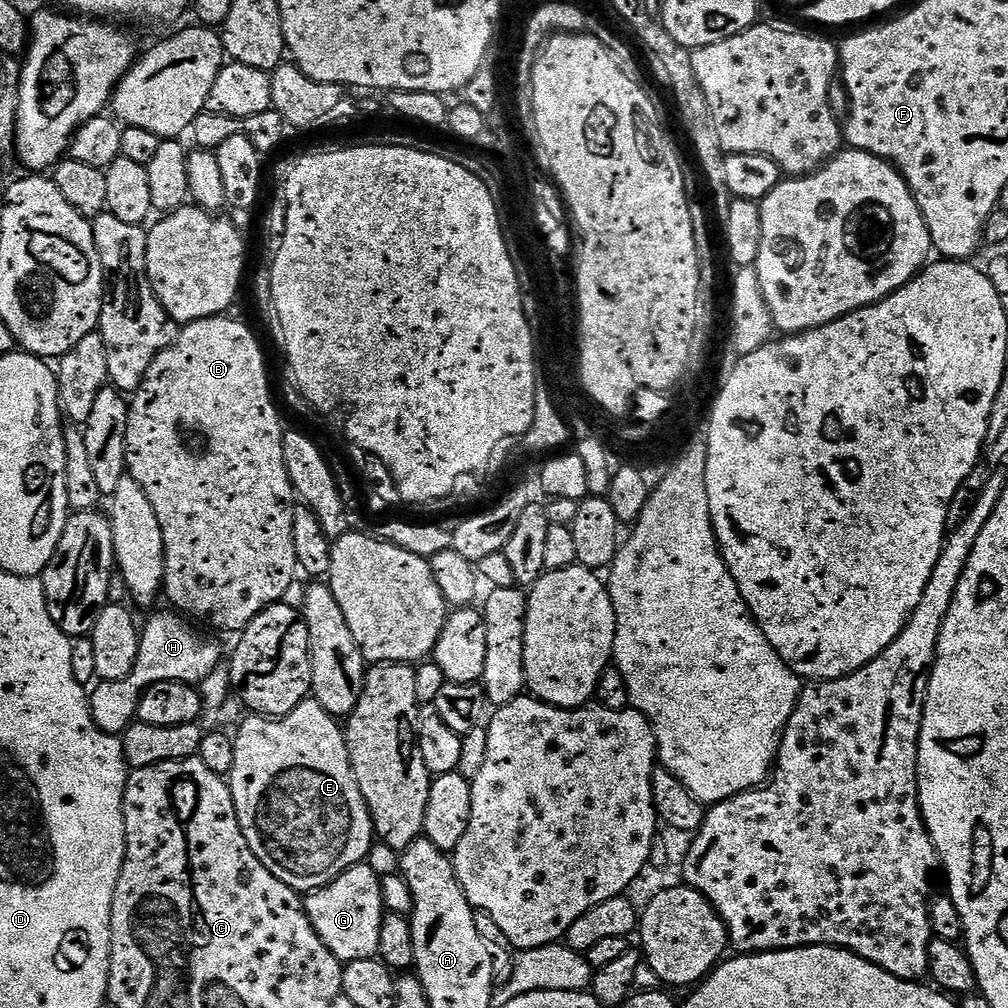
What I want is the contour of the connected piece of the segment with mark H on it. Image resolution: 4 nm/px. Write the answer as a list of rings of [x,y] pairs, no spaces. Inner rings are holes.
[[[167,611],[150,617],[145,624],[143,621],[134,670],[130,670],[130,674],[121,680],[100,680],[96,684],[97,688],[91,689],[88,705],[94,722],[111,736],[120,736],[134,723],[138,702],[150,686],[175,680],[196,686],[222,664],[220,648],[214,641],[207,640],[198,629],[191,628],[196,626],[189,623],[183,615]]]

